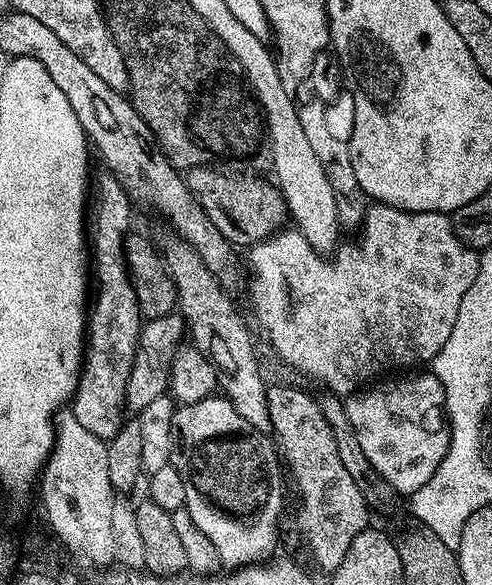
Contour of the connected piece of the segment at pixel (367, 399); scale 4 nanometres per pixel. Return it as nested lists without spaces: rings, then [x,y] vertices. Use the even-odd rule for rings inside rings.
[[[433,371],[415,372],[418,372],[415,376],[402,374],[399,380],[390,380],[387,384],[375,383],[344,400],[348,422],[352,422],[356,438],[360,438],[364,458],[372,462],[376,474],[380,474],[380,478],[384,478],[384,482],[398,494],[413,494],[420,490],[420,486],[436,474],[436,466],[440,466],[444,454],[450,449],[446,392],[442,383],[434,377]]]

